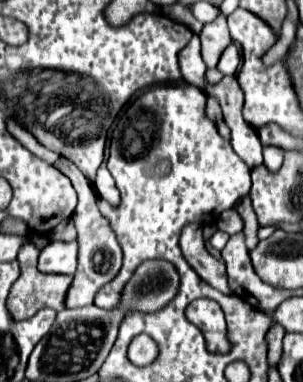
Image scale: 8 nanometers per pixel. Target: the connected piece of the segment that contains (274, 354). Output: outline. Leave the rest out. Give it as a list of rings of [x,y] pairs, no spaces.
[[[273,324],[267,332],[267,346],[269,346],[269,364],[275,366],[281,358],[281,340],[283,340],[283,326],[281,324]]]

